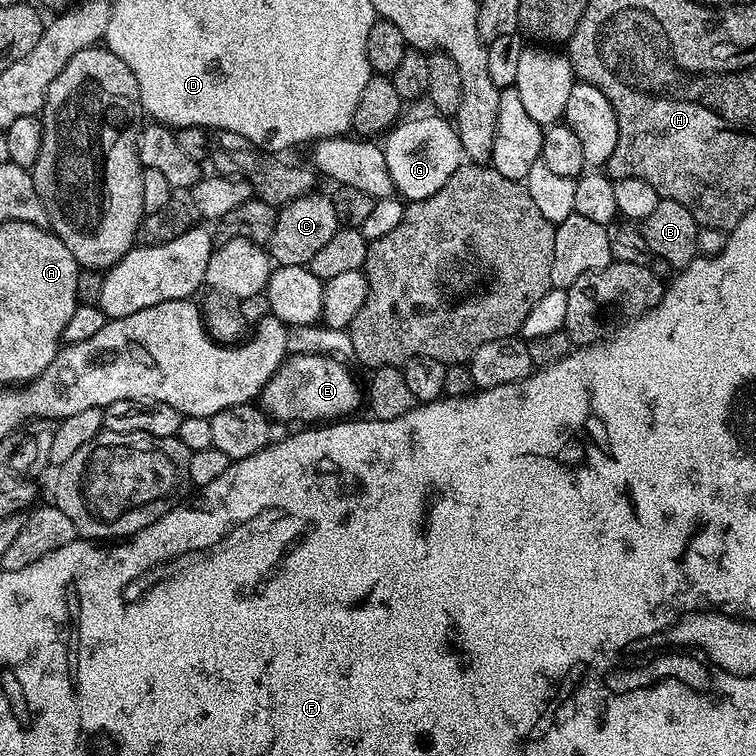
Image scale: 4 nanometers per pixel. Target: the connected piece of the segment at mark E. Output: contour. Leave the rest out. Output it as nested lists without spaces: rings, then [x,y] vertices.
[[[289,355],[265,384],[258,397],[259,407],[273,421],[285,420],[288,424],[300,423],[296,424],[300,426],[351,417],[359,404],[361,407],[362,388],[340,364],[343,363],[331,356]]]

